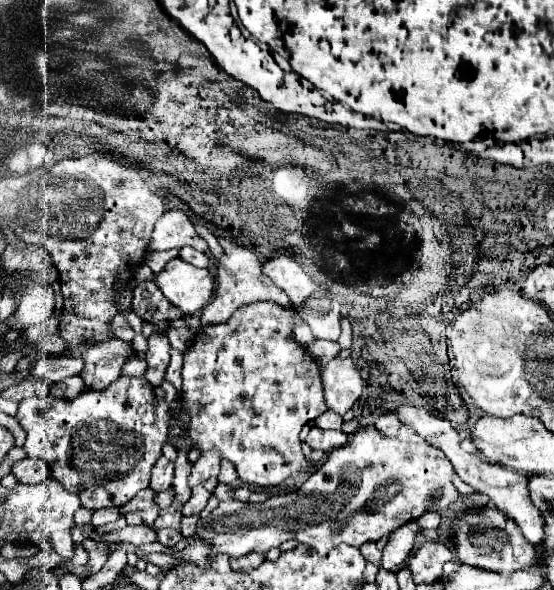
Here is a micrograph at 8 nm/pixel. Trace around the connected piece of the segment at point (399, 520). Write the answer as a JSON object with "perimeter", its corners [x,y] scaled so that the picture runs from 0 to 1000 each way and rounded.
{"perimeter":[[[675,722],[650,725],[635,736],[617,763],[603,763],[592,780],[552,814],[552,820],[523,837],[491,841],[466,854],[430,847],[397,851],[397,858],[357,885],[354,905],[383,919],[386,929],[339,925],[314,936],[318,953],[354,953],[372,959],[383,936],[408,936],[419,946],[448,936],[484,936],[516,915],[538,915],[563,925],[578,939],[596,936],[614,922],[650,929],[664,915],[686,915],[693,905],[751,881],[780,864],[780,834],[794,831],[791,868],[819,854],[830,837],[816,814],[816,786],[794,759],[755,742],[744,725],[726,722],[715,742],[697,742]]]}

